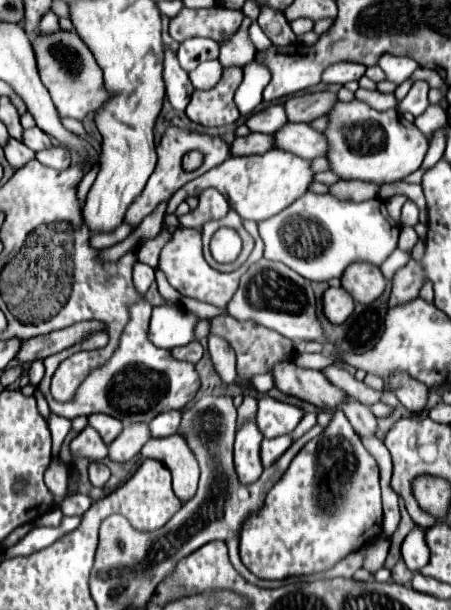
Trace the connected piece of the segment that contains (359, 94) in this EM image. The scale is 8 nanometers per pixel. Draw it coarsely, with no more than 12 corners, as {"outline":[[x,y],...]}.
{"outline":[[356,90],[356,98],[376,110],[396,108],[394,94],[378,90]]}

